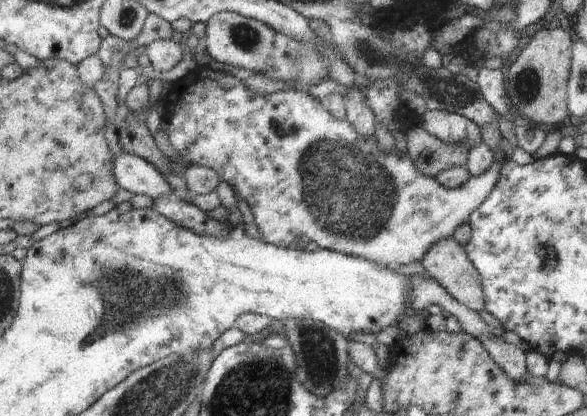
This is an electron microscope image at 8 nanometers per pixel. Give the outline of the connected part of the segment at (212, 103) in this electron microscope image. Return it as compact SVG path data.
M203 65L196 66L187 75L176 80L171 88L163 94L162 104L164 105L163 118L168 124L166 131L172 148L179 152L186 162L214 169L220 175L221 180L237 188L240 198L250 206L255 224L266 243L277 247L290 248L294 247L297 239L303 239L304 241L315 242L320 249L328 249L353 257L365 258L383 267L388 266L392 268L418 262L418 260L422 260L423 256L434 244L452 237L456 228L466 221L469 214L485 201L485 198L497 181L500 166L504 163L503 157L495 156L495 162L480 176L469 176L468 180L459 187L447 189L435 179L428 178L420 173L415 168L415 165L411 163L406 153L401 157L402 154L395 149L392 154L387 156L379 150L373 137L366 139L360 136L359 130L347 118L341 121L336 120L326 108L324 99L312 97L310 93L302 89L290 90L290 88L287 91L278 91L271 95L254 95L249 87L244 84L243 80L232 78L224 74L224 72Z

